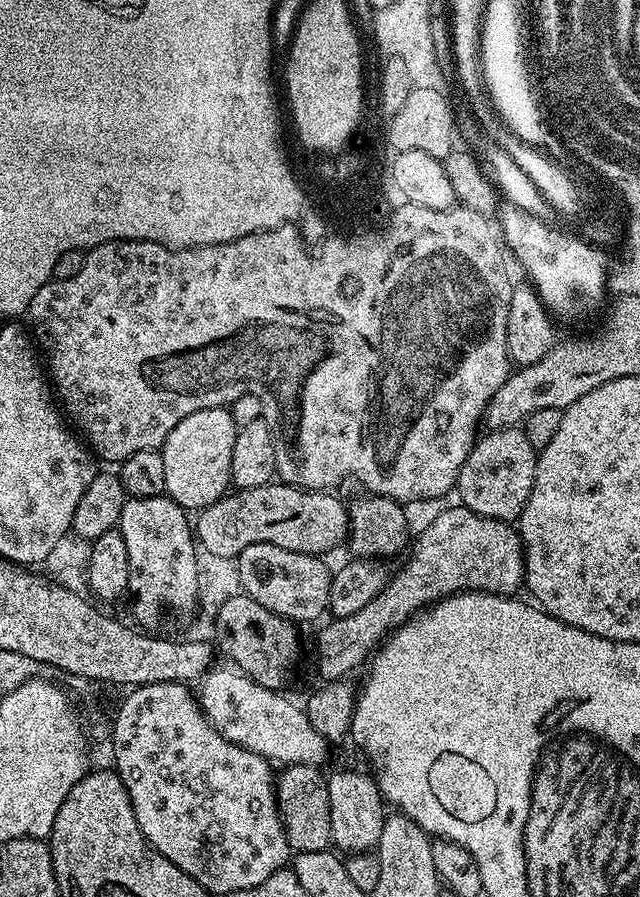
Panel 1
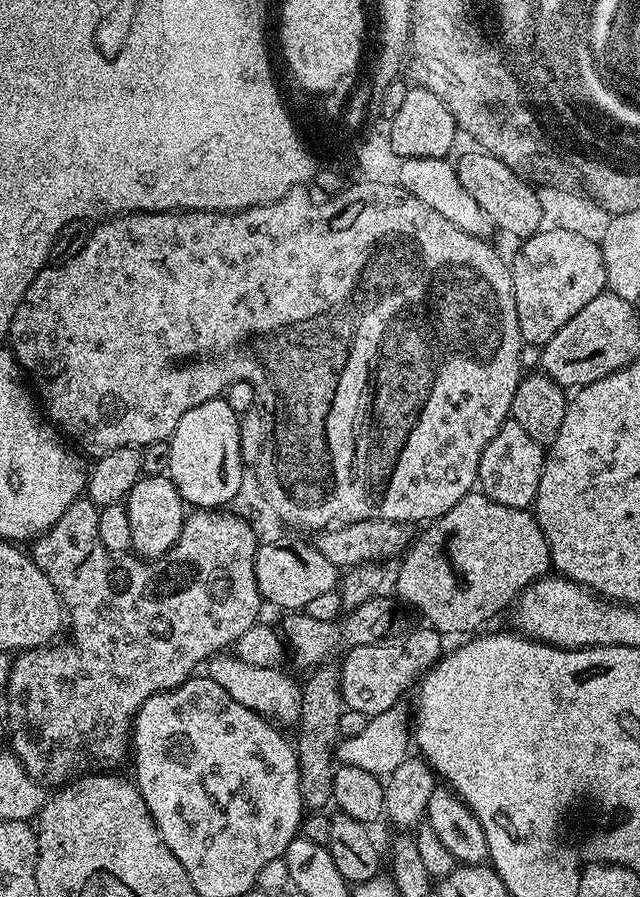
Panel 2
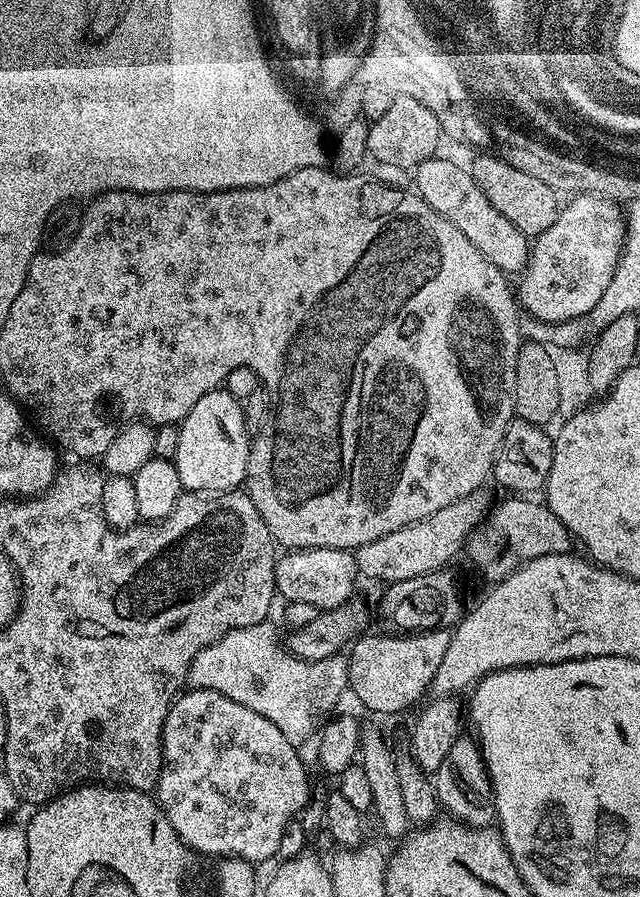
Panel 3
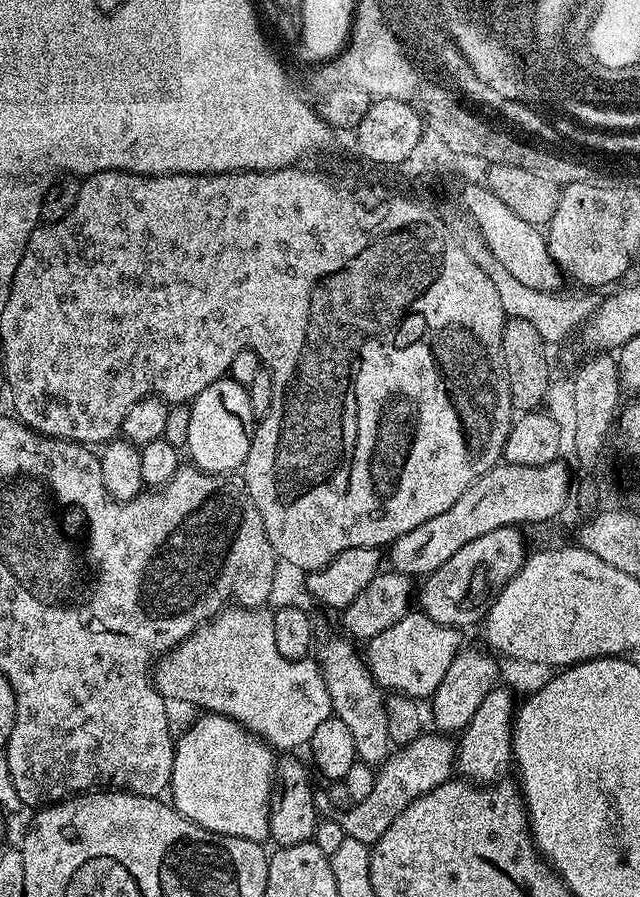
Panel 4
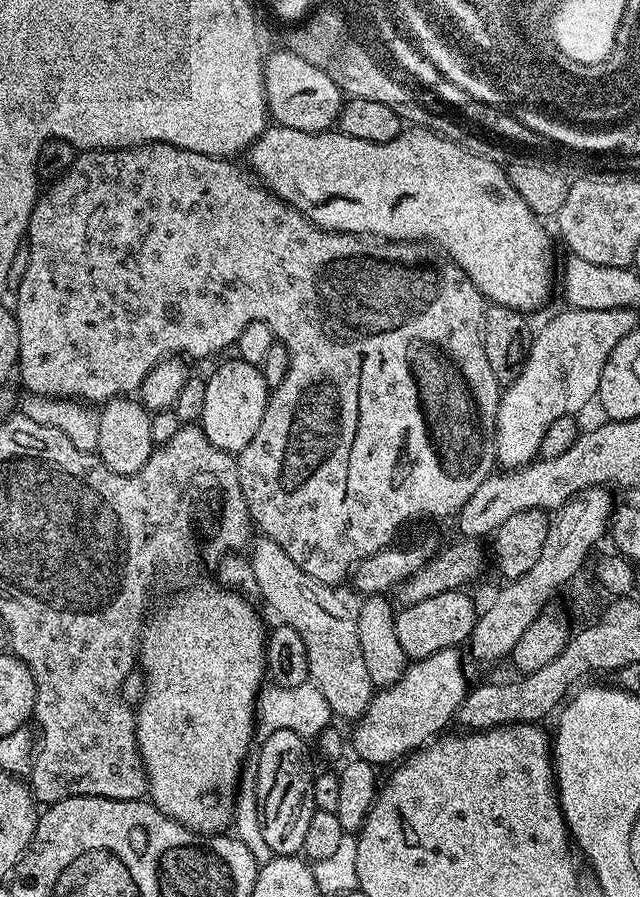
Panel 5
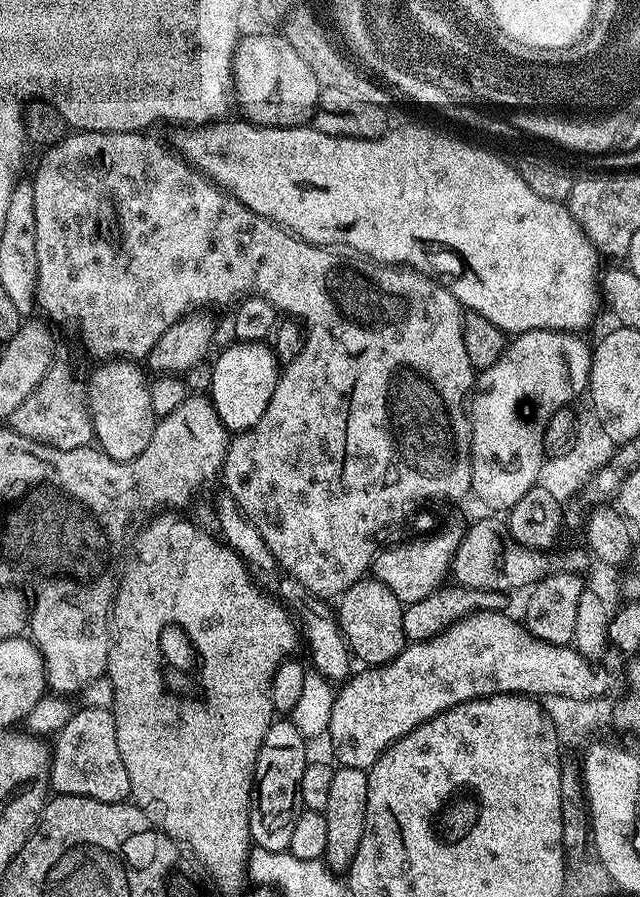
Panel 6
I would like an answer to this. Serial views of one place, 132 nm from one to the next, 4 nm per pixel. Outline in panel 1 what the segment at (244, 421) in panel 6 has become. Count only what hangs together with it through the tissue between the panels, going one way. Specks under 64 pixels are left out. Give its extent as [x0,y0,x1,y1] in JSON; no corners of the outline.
[162,406,237,510]

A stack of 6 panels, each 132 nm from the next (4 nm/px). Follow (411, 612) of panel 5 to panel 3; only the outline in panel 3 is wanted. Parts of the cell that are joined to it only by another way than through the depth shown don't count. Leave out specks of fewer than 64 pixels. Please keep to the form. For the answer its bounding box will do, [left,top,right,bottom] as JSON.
[347,630,449,712]

